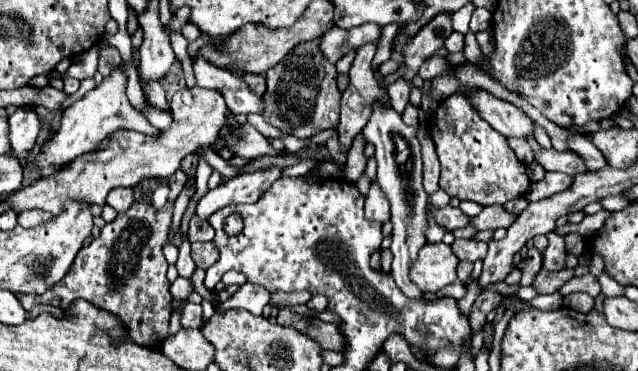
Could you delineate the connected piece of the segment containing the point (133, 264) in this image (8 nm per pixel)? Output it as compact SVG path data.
M133 201L125 213L119 213L113 223L107 223L101 229L99 237L79 249L73 265L57 287L48 289L42 295L29 293L16 294L16 297L20 301L23 295L29 295L34 304L54 305L63 312L68 311L73 301L85 299L95 307L121 317L121 321L127 323L127 333L133 343L145 347L161 343L167 337L171 317L171 293L165 277L167 261L163 255L163 245L171 229L171 217L171 201L167 201L163 209L155 209L147 201Z

